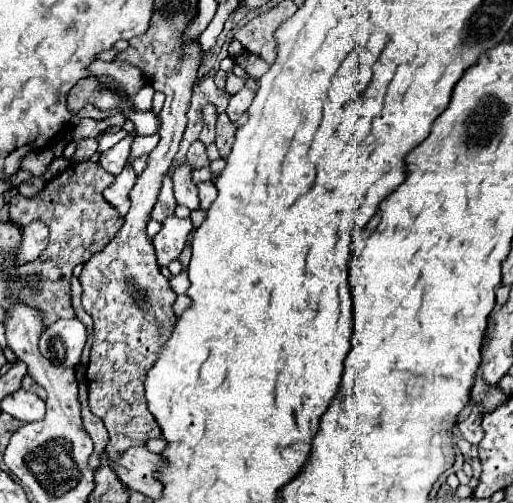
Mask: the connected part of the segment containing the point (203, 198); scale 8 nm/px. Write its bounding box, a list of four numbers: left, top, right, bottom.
[198,181,216,211]

